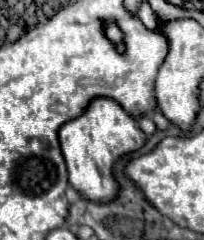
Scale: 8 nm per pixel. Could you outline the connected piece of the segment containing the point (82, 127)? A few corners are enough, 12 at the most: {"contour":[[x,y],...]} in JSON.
{"contour":[[92,98],[58,138],[70,184],[94,202],[118,194],[122,154],[146,134],[116,100]]}

